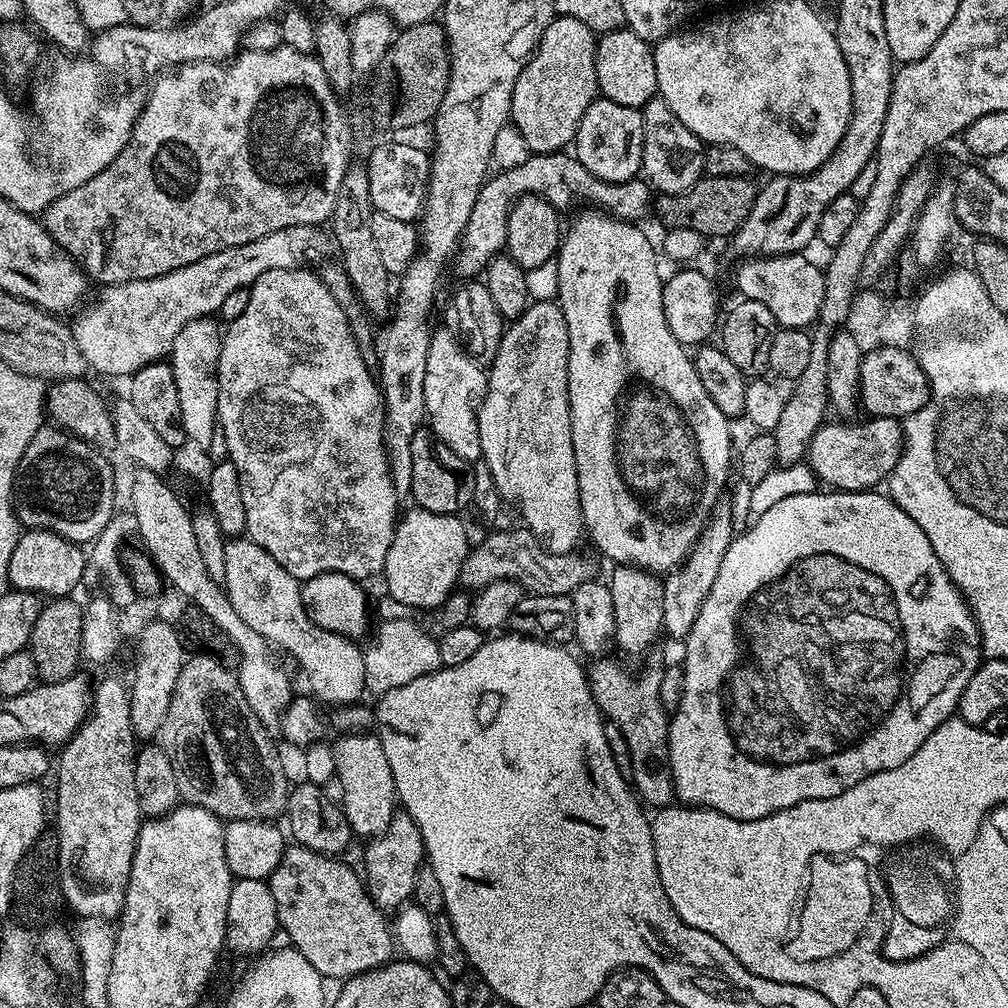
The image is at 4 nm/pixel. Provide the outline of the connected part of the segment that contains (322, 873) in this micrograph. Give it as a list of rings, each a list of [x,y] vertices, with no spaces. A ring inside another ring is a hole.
[[[293,843],[291,846],[285,847],[282,858],[278,862],[278,866],[271,874],[268,875],[267,885],[270,894],[274,894],[274,906],[278,914],[278,928],[281,933],[285,932],[288,935],[287,943],[298,950],[298,954],[302,954],[302,958],[306,958],[306,962],[310,962],[310,966],[314,966],[314,970],[318,970],[318,974],[327,978],[329,981],[343,982],[349,980],[352,976],[357,976],[363,972],[369,972],[375,968],[381,968],[382,965],[389,963],[393,959],[394,953],[394,932],[388,924],[384,921],[385,913],[376,907],[372,897],[366,891],[365,881],[362,879],[361,873],[356,872],[348,864],[343,864],[343,859],[333,858],[330,856],[323,856],[314,850],[304,848],[300,844]]]

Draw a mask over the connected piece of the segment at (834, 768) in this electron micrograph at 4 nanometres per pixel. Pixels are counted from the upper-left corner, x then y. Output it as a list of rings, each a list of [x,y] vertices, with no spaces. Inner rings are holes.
[[[817,490],[810,494],[794,494],[790,498],[782,498],[782,502],[774,502],[762,518],[751,521],[744,533],[733,539],[732,545],[726,550],[722,558],[722,566],[718,566],[718,578],[714,578],[714,586],[710,586],[710,592],[706,594],[706,600],[702,602],[702,608],[698,610],[698,616],[694,618],[694,626],[690,626],[690,634],[682,642],[684,648],[684,689],[682,690],[682,702],[671,713],[668,721],[668,749],[670,750],[670,770],[672,781],[676,787],[676,800],[684,806],[697,808],[713,808],[716,812],[726,814],[735,820],[757,820],[772,816],[775,812],[786,810],[790,806],[798,806],[807,800],[818,798],[834,798],[842,794],[842,790],[850,790],[850,786],[858,786],[862,778],[870,774],[878,774],[882,770],[894,770],[894,766],[902,766],[906,758],[910,758],[922,746],[922,742],[932,739],[934,730],[942,726],[942,722],[953,719],[954,713],[959,709],[962,692],[966,690],[966,684],[970,678],[974,678],[974,670],[982,663],[982,649],[980,647],[980,627],[976,625],[976,619],[972,616],[972,609],[960,595],[960,589],[948,576],[948,571],[942,566],[938,554],[934,554],[934,546],[930,546],[930,538],[922,534],[922,526],[906,514],[906,510],[898,507],[891,495],[880,493],[880,490],[867,492],[842,492],[839,490]]]

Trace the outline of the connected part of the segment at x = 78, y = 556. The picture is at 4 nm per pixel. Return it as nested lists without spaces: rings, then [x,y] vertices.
[[[29,528],[21,531],[8,567],[8,582],[15,591],[34,592],[41,598],[68,598],[85,576],[86,552],[81,545],[50,530]]]

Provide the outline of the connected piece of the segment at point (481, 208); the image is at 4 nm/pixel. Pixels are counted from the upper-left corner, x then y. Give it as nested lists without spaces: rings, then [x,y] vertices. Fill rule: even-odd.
[[[564,150],[528,154],[525,157],[521,164],[516,164],[497,176],[489,175],[478,190],[470,222],[466,222],[466,230],[461,234],[454,253],[454,265],[456,264],[456,272],[460,278],[479,277],[485,266],[505,251],[508,242],[508,212],[524,196],[541,196],[557,210],[564,210],[572,203],[580,204],[585,200],[588,203],[585,205],[595,206],[617,220],[629,222],[640,222],[647,212],[653,211],[654,192],[647,179],[637,178],[617,184],[605,182],[590,174],[590,170],[586,170],[586,166],[582,166],[582,162],[575,155]]]

